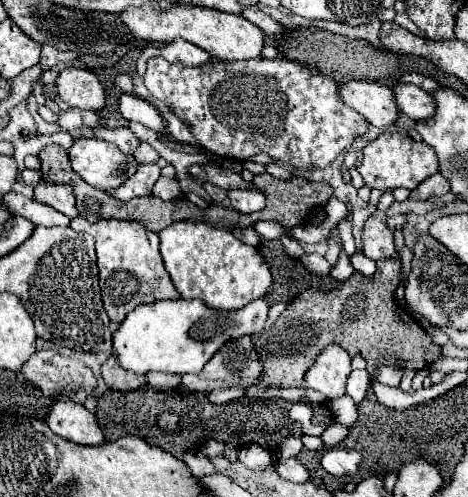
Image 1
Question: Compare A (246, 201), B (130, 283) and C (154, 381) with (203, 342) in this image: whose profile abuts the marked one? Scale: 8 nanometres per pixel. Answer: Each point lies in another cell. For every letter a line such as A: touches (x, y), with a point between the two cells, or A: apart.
A: apart
B: touches (146, 304)
C: touches (162, 372)

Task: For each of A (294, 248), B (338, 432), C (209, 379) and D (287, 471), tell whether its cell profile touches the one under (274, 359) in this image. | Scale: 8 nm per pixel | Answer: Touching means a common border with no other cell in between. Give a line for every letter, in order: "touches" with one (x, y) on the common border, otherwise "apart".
A: touches (287, 251)
B: apart
C: touches (260, 359)
D: apart

